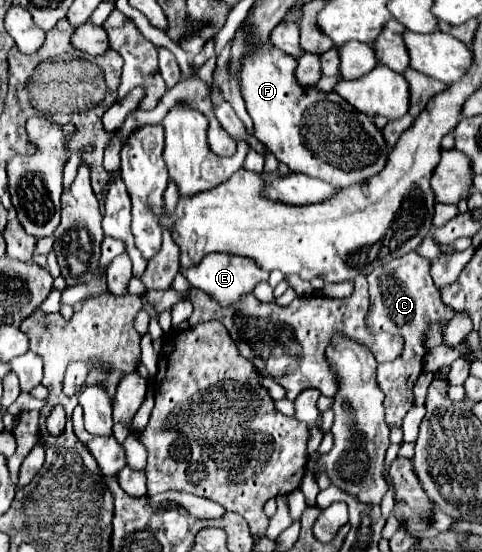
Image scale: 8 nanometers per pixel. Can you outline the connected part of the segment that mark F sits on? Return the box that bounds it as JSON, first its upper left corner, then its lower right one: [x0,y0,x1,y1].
[239,41,389,189]

